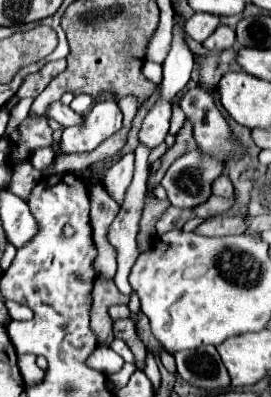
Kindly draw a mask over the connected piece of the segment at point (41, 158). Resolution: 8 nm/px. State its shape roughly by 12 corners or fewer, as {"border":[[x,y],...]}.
{"border":[[49,147],[36,150],[31,158],[40,172],[54,162]]}

